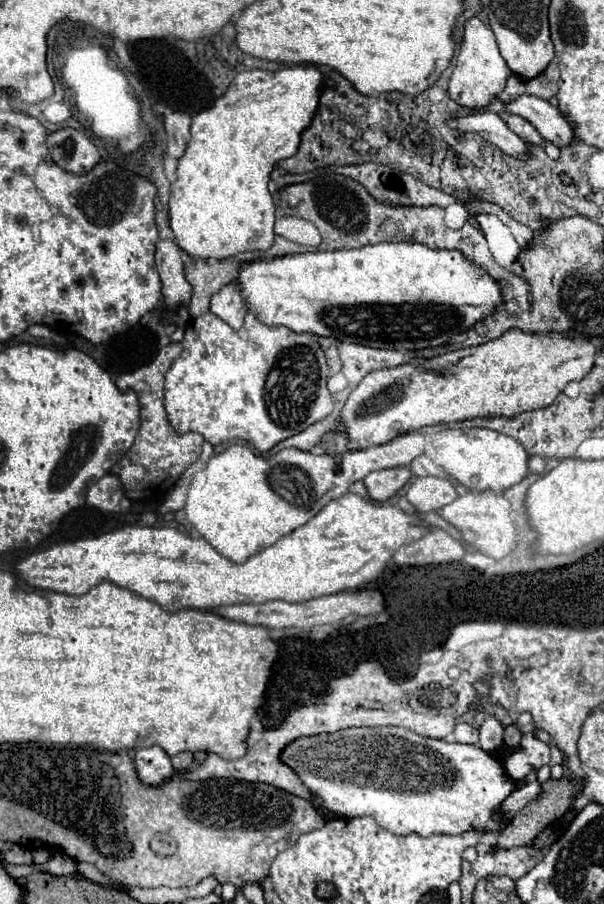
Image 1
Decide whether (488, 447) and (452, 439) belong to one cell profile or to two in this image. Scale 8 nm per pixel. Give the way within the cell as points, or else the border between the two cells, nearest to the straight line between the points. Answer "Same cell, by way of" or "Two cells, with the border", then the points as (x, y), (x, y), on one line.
Same cell, by way of (470, 448)

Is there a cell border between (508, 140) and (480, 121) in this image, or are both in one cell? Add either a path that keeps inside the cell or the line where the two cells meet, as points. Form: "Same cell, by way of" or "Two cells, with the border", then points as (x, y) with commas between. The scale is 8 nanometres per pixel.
Same cell, by way of (497, 125)

